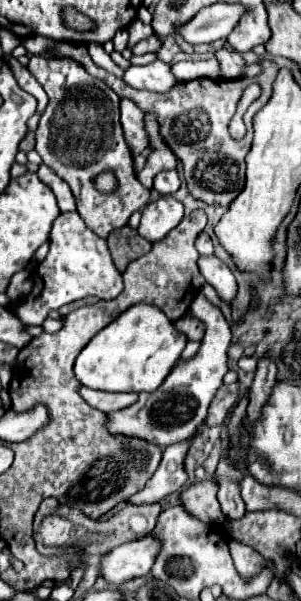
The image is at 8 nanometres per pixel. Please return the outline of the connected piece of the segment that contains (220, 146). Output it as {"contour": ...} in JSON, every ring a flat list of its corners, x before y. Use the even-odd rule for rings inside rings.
{"contour":[[29,35,27,39,21,41,31,55,43,55,51,53,53,57,67,57,75,59,81,63,93,77,101,79,109,89,113,89,121,99,127,97,131,99,137,107,143,111,155,111,161,135,165,143,173,149,173,153,181,159,183,163,183,173,185,173,185,183,189,193,207,205,231,205,231,201,241,193,245,185,245,155,251,147,253,139,253,125,251,119,253,115,263,107,265,99,271,97,271,85,277,75,277,65,269,59,259,61,261,73,251,77,251,79,195,79,187,83,179,83,167,93,149,93,149,91,139,91,129,87,127,83,121,83,117,77,99,77,99,67,89,59,89,51,83,43,63,43,63,41,53,41,45,39,41,35],[249,83,259,83,261,85,261,97,254,101,244,114,244,123,247,132,243,139,233,139,229,135,229,121,235,113,235,105,243,93,243,89]]}

